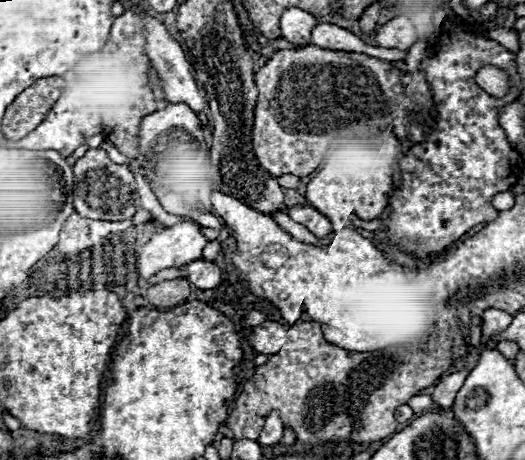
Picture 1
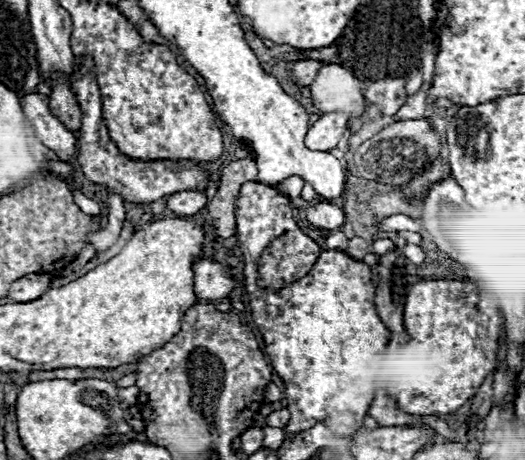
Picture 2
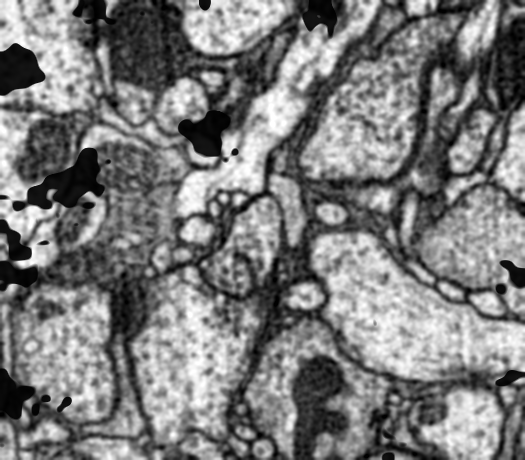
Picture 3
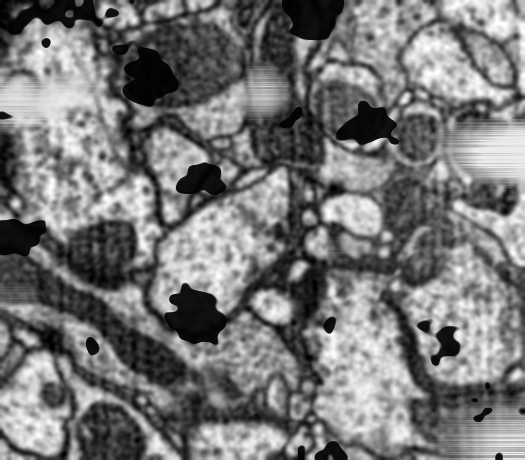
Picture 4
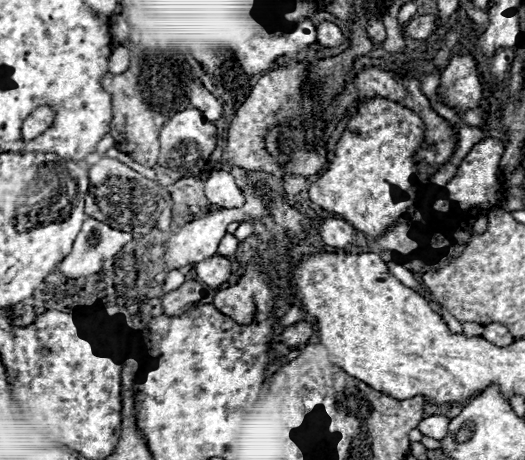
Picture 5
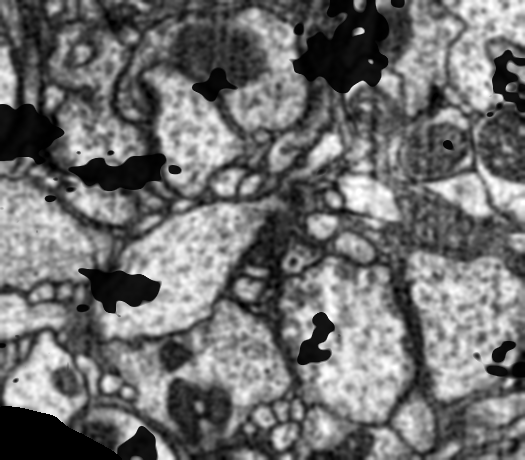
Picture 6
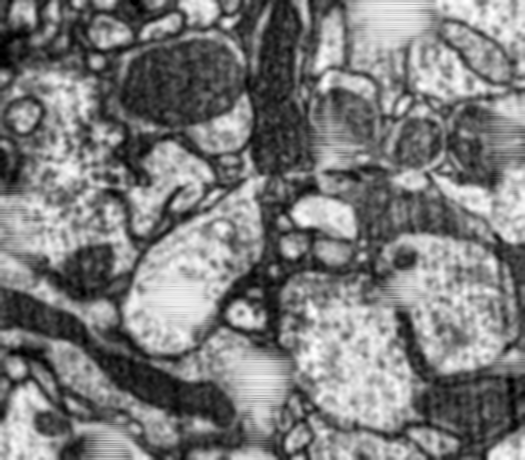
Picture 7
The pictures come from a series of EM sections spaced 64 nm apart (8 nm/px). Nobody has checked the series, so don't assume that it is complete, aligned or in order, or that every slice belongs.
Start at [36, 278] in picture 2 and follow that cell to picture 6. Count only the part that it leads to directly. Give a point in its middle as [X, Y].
[45, 292]

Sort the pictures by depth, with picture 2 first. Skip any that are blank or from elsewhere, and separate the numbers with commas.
2, 3, 5, 6, 1, 7, 4

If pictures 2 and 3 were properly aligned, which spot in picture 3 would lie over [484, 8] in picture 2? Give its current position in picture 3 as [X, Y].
[42, 17]

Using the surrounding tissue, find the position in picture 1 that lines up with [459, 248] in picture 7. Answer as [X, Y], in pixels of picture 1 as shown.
[41, 305]

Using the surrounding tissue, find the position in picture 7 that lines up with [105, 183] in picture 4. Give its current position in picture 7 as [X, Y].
[79, 205]

